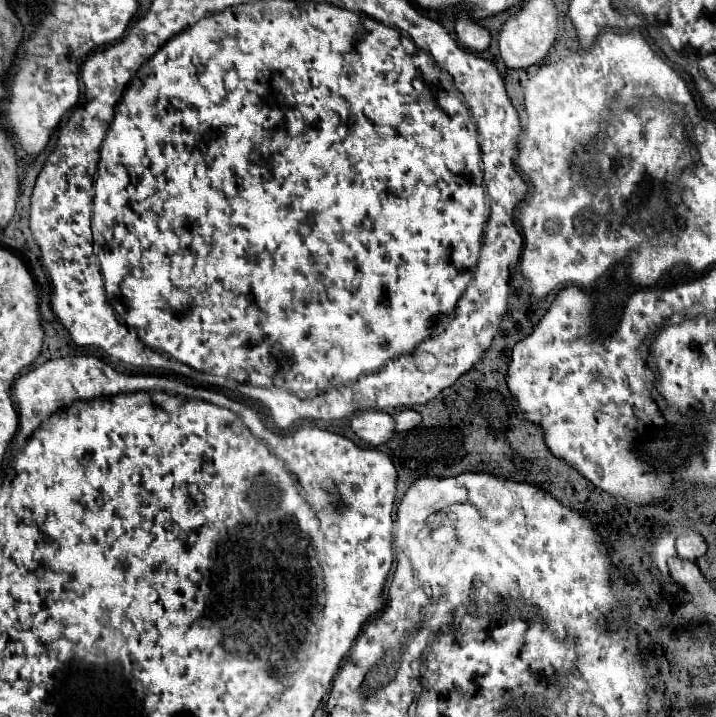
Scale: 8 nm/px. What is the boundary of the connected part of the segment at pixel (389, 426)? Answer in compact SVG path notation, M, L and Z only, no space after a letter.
M363 411L351 421L351 429L369 445L383 445L395 433L395 421L385 411Z

